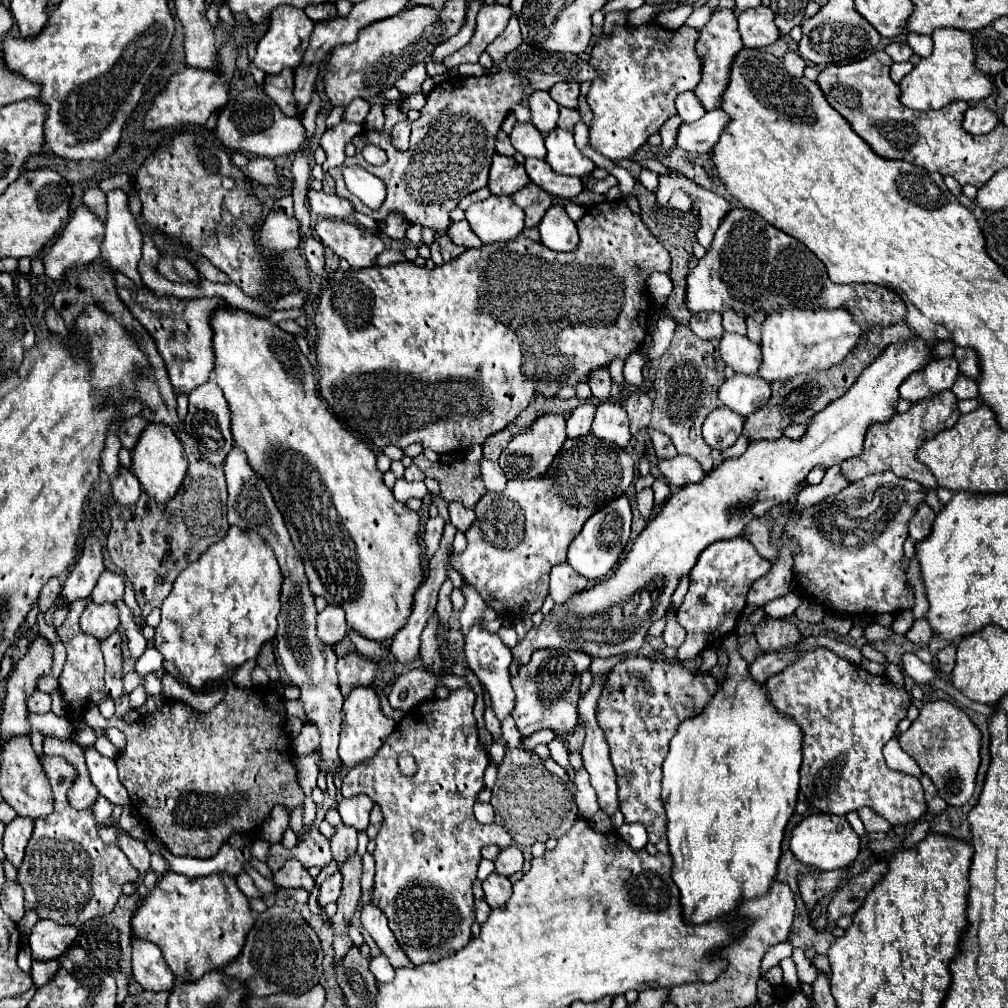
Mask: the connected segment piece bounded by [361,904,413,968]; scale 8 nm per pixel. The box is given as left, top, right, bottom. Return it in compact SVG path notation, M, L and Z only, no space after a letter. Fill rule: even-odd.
M371 904L363 906L361 924L369 932L369 936L375 940L379 950L389 958L393 968L411 968L413 966L411 960L407 958L407 954L397 944L393 932L387 926L387 918L383 916L383 912L379 912L379 908L371 908Z

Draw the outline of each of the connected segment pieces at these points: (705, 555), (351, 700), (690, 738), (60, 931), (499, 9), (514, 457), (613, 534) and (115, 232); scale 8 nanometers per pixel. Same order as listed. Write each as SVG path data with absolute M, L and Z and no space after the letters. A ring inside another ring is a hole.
M731 538L731 540L719 540L711 546L705 548L705 552L701 552L695 568L691 570L689 578L689 592L685 594L679 610L677 610L677 618L679 624L685 628L687 636L685 642L677 648L677 660L679 662L689 662L693 658L699 656L699 652L703 652L705 648L717 646L725 636L729 636L737 624L737 618L741 616L743 608L745 608L745 596L747 590L751 588L751 584L765 576L771 568L771 562L765 560L755 546L743 538ZM699 598L705 598L705 604L699 604Z
M353 688L349 698L343 704L343 732L341 732L341 744L339 744L339 756L347 770L365 764L369 758L377 754L377 750L383 746L383 742L393 734L395 720L387 718L381 712L379 698L373 688Z
M725 638L723 640L723 648L729 656L729 666L727 668L735 668L735 686L729 686L727 682L723 682L717 690L717 694L707 702L707 706L703 708L701 714L687 718L679 724L675 736L669 742L669 752L663 760L663 804L667 810L667 836L669 836L669 848L671 848L671 856L673 856L673 882L679 886L681 890L681 904L683 904L683 916L689 924L705 924L711 922L723 914L731 914L735 912L735 908L739 906L739 900L749 900L755 896L763 896L767 894L767 888L771 886L771 882L775 880L777 874L777 860L781 856L781 840L783 840L783 830L791 818L791 814L795 812L795 804L797 804L797 794L799 794L799 766L801 766L801 742L803 742L803 732L799 728L799 724L791 718L785 716L783 712L779 712L773 704L771 698L767 694L765 684L755 684L755 680L749 674L749 664L739 656L739 652L735 650L735 638Z
M39 920L29 936L33 960L55 960L59 958L77 938L79 930L71 926L59 926L53 920Z
M483 4L483 8L477 14L477 28L475 28L473 38L469 40L467 46L445 56L443 64L447 68L457 68L463 62L477 62L479 56L483 54L483 50L487 48L487 44L493 42L505 30L511 14L513 14L513 10L509 6Z
M545 414L545 416L537 418L521 436L515 436L511 440L511 444L503 450L503 454L499 458L499 466L503 468L507 478L515 478L515 480L529 480L529 478L543 476L547 472L547 468L551 466L553 458L557 456L557 452L561 450L565 438L567 438L565 436L565 418L555 416L555 414Z
M619 496L613 502L609 502L607 506L603 506L603 510L595 512L583 526L583 530L575 536L575 540L569 546L569 554L567 554L567 562L585 578L589 580L603 580L609 570L617 564L627 540L629 540L629 532L631 532L631 506L627 496Z
M123 190L107 192L109 216L105 222L105 240L101 244L101 256L109 266L135 284L143 286L137 264L141 260L141 238L143 234L137 228L133 214L127 208L127 194Z

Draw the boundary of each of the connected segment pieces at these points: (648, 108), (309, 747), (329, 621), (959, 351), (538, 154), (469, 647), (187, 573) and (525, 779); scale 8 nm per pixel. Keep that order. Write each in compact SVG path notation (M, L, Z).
M655 22L643 24L639 28L633 26L617 26L611 36L601 36L591 52L591 66L595 66L601 76L591 84L587 102L593 110L593 122L589 126L589 146L603 154L613 162L621 162L635 154L639 146L647 142L651 134L655 134L667 118L677 114L675 110L675 96L679 92L693 90L699 84L701 76L701 60L695 56L695 38L699 38L699 30L681 26L679 30L671 32L661 28Z
M305 724L301 734L293 740L293 748L297 756L305 756L315 752L315 748L319 746L319 728L315 724Z
M327 604L323 612L317 614L317 636L325 644L337 644L347 636L347 622L343 616L343 608L335 604Z
M955 348L955 358L959 362L959 372L977 380L981 376L981 368L979 368L979 358L977 352L973 348Z
M517 122L509 138L511 138L513 148L521 152L525 158L545 158L547 154L541 132L537 132L535 126L529 122Z
M475 622L469 628L469 634L465 636L465 658L469 668L475 672L475 676L481 680L481 684L489 690L491 696L491 708L495 710L499 720L505 720L511 714L511 708L515 704L515 696L513 696L513 688L509 684L509 664L513 660L511 650L499 640L497 634L491 634L489 630L485 630L479 622Z
M231 526L219 544L207 548L203 556L177 576L173 590L161 604L161 622L155 628L155 648L167 662L175 664L181 680L193 692L205 692L207 686L225 672L239 668L247 660L255 660L261 646L273 640L279 614L279 584L281 572L271 548L267 548L255 532L243 532L241 528Z
M509 750L505 754L505 760L499 764L491 804L495 808L495 822L507 828L517 846L561 838L577 818L575 784L567 770L551 758L541 760L535 752L527 750Z

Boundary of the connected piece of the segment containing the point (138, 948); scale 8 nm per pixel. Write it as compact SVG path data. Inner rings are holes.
M131 934L131 950L133 950L133 978L145 988L153 992L171 990L173 988L173 972L163 960L159 946L147 940L139 940Z

